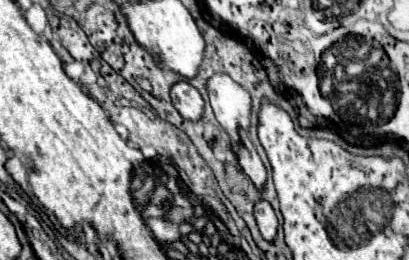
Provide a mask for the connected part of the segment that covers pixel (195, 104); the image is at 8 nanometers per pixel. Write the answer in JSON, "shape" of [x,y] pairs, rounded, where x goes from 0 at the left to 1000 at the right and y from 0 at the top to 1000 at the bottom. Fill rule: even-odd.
{"shape":[[[435,315],[421,338],[416,369],[421,369],[425,415],[440,431],[445,454],[469,462],[469,469],[484,469],[494,454],[494,438],[499,438],[499,385],[494,385],[489,354],[474,331],[465,331],[460,315]]]}

